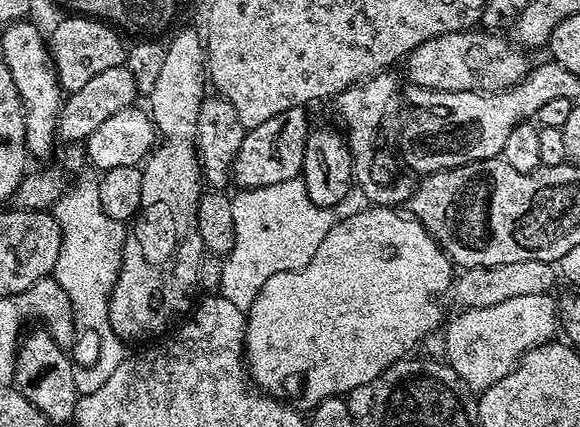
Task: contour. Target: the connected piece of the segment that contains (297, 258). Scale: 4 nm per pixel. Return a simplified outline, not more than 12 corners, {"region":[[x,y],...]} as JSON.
{"region":[[303,178],[231,196],[219,294],[247,309],[337,221]]}

